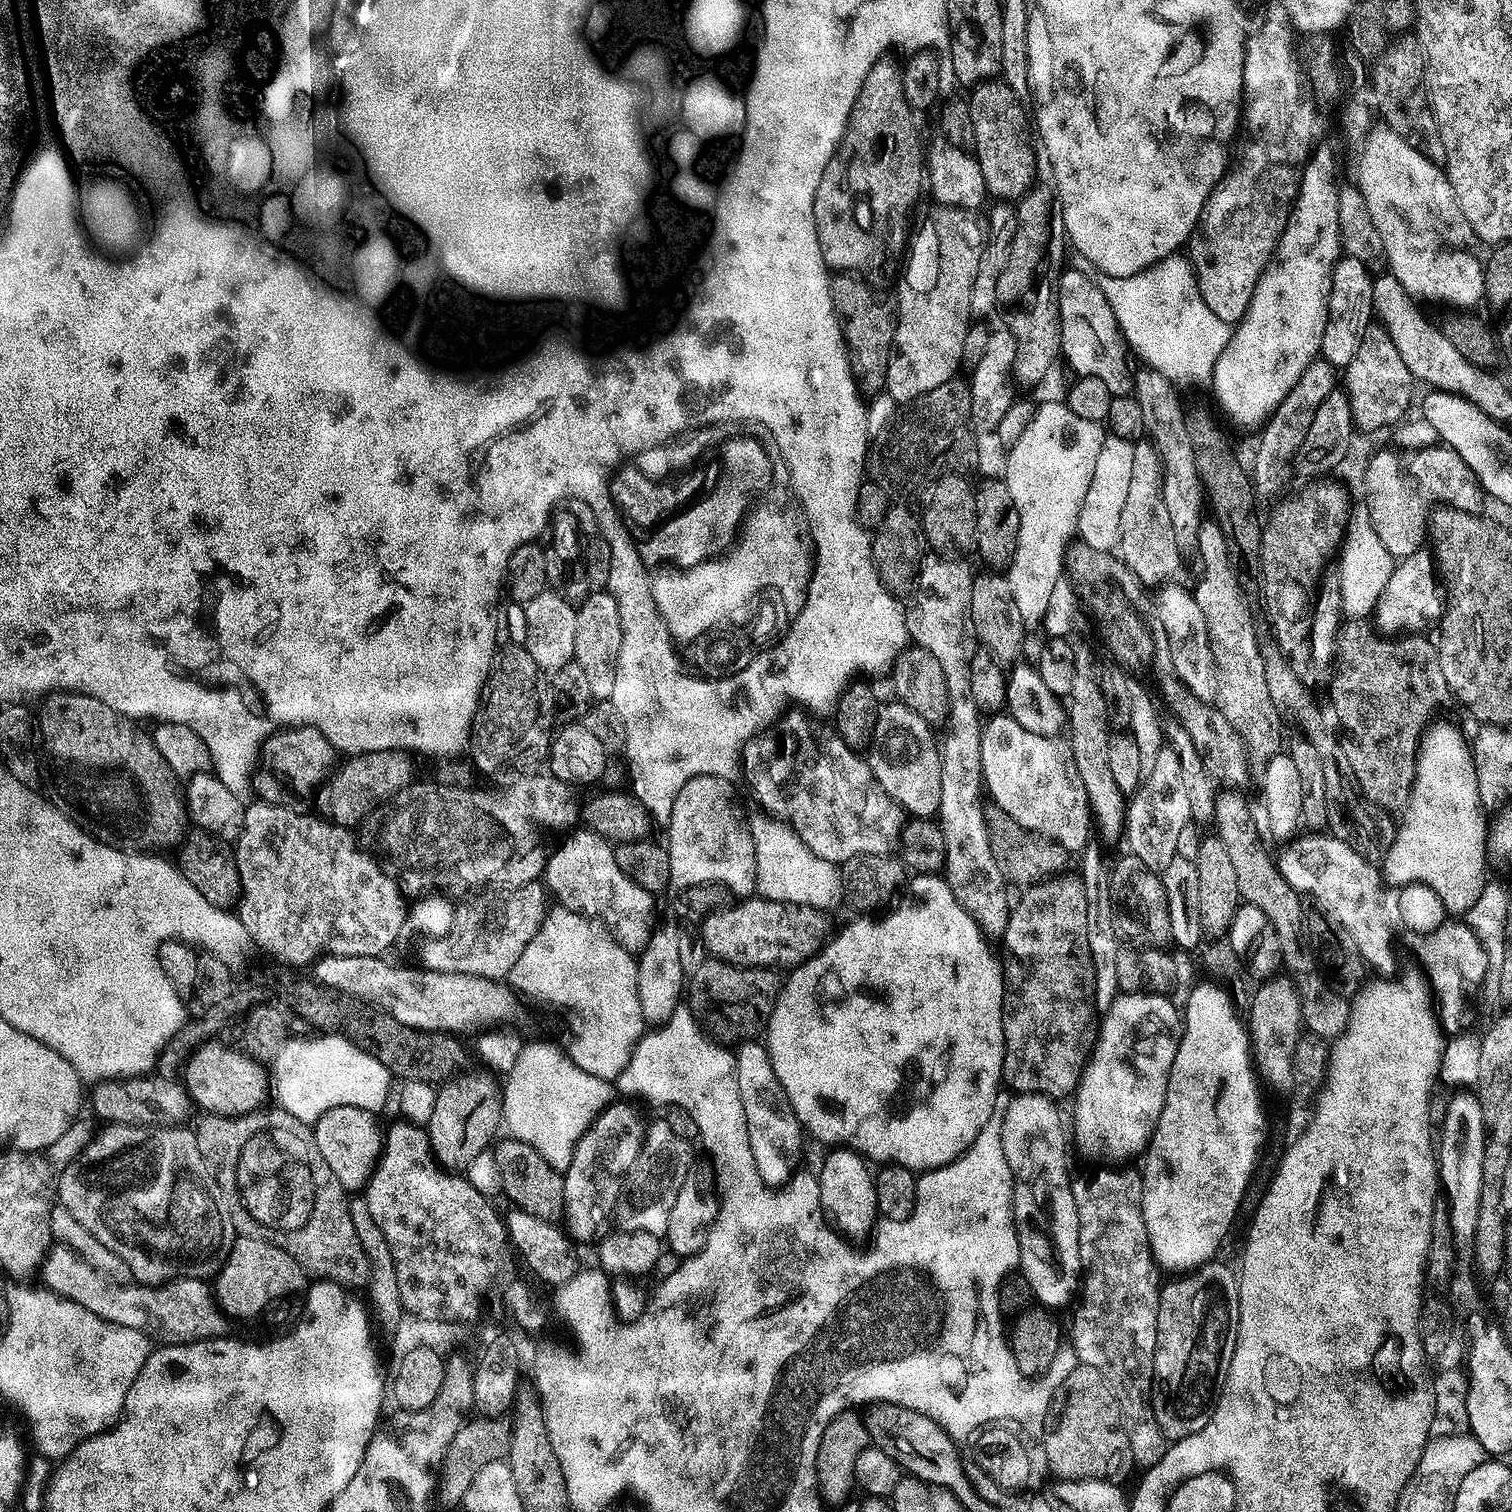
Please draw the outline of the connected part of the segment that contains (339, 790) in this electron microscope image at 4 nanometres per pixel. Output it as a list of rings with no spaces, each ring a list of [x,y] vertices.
[[[404,750],[367,752],[361,756],[345,759],[329,775],[327,781],[315,789],[316,808],[321,812],[319,815],[332,821],[333,824],[355,825],[355,820],[363,818],[364,811],[368,812],[391,801],[397,792],[413,783],[414,777],[408,759],[409,753]]]

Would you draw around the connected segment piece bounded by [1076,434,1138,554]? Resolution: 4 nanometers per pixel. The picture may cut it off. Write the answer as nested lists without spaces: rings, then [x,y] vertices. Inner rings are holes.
[[[1115,434],[1105,435],[1102,446],[1098,450],[1098,462],[1094,462],[1094,474],[1090,478],[1090,486],[1086,490],[1086,498],[1082,502],[1082,510],[1078,514],[1076,532],[1085,549],[1101,554],[1107,548],[1115,549],[1120,538],[1120,519],[1122,505],[1126,502],[1126,489],[1130,487],[1130,469],[1134,467],[1137,449],[1133,441]]]

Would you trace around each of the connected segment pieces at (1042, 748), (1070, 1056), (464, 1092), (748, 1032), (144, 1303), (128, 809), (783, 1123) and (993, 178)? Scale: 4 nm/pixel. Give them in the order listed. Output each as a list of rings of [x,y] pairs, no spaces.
[[[1001,714],[996,716],[992,721],[983,725],[980,733],[980,774],[982,777],[983,791],[986,793],[987,799],[992,799],[997,804],[999,811],[1003,815],[1007,816],[1009,820],[1014,821],[1016,824],[1022,825],[1027,832],[1037,832],[1039,836],[1043,836],[1045,840],[1051,840],[1054,844],[1061,844],[1063,848],[1069,850],[1079,849],[1082,842],[1089,839],[1088,828],[1084,825],[1084,816],[1080,813],[1080,804],[1082,808],[1082,789],[1080,787],[1080,775],[1076,769],[1076,763],[1072,757],[1072,746],[1071,743],[1065,742],[1064,744],[1060,740],[1052,741],[1050,737],[1044,736],[1043,731],[1031,732],[1026,730],[1018,722],[1014,722],[1011,716],[1007,714]]]
[[[1061,874],[1053,876],[1051,880],[1043,880],[1037,884],[1029,884],[1023,889],[1020,901],[1015,901],[1014,907],[1008,914],[1008,925],[1004,927],[1002,939],[1004,939],[1004,956],[1002,952],[1002,971],[1004,973],[1004,1065],[1002,1076],[1016,1094],[1025,1092],[1043,1092],[1045,1096],[1061,1098],[1075,1089],[1085,1063],[1086,1056],[1080,1053],[1080,1047],[1084,1044],[1084,1031],[1088,1028],[1088,1019],[1091,1018],[1091,1004],[1093,1003],[1093,984],[1095,974],[1092,972],[1091,954],[1088,952],[1088,904],[1086,890],[1079,875],[1068,876]]]
[[[472,1072],[469,1076],[453,1075],[443,1081],[442,1087],[437,1091],[434,1102],[434,1114],[426,1126],[428,1145],[432,1147],[432,1155],[441,1165],[449,1164],[449,1169],[456,1170],[459,1166],[466,1166],[473,1158],[485,1151],[493,1143],[492,1131],[502,1124],[502,1092],[496,1089],[496,1084],[491,1080],[491,1075],[483,1076],[480,1072]]]
[[[711,958],[690,972],[686,984],[686,1004],[705,1029],[725,1032],[728,1036],[756,1038],[765,1031],[768,1019],[780,995],[782,980],[770,968],[745,968]]]
[[[61,1243],[51,1249],[50,1259],[43,1272],[45,1286],[50,1291],[65,1296],[65,1301],[81,1304],[103,1320],[137,1328],[153,1337],[161,1336],[161,1341],[191,1344],[219,1337],[223,1333],[220,1331],[224,1328],[225,1313],[218,1307],[209,1285],[207,1288],[203,1279],[179,1278],[168,1283],[157,1283],[155,1286],[143,1282],[109,1280],[104,1273],[87,1264],[73,1248]]]
[[[66,692],[63,694],[52,694],[43,701],[44,709],[40,712],[40,732],[44,735],[44,748],[48,751],[48,756],[52,759],[52,768],[56,771],[56,796],[55,799],[63,804],[69,816],[81,825],[86,832],[92,833],[97,840],[103,844],[109,844],[115,848],[121,847],[125,850],[147,853],[149,850],[164,850],[167,844],[179,845],[186,835],[186,829],[190,824],[188,809],[185,807],[185,797],[182,795],[181,785],[178,778],[166,766],[166,758],[158,754],[158,746],[154,746],[151,735],[147,731],[143,732],[139,723],[133,722],[122,713],[117,712],[111,703],[99,700],[93,696],[84,696],[80,692]]]
[[[744,1042],[736,1052],[734,1077],[736,1090],[740,1095],[745,1122],[748,1127],[750,1154],[762,1182],[772,1189],[788,1183],[793,1175],[792,1163],[800,1152],[802,1126],[778,1082],[768,1057],[768,1049],[760,1042]]]
[[[999,79],[981,82],[971,92],[970,107],[976,135],[974,155],[980,162],[985,189],[1001,201],[1019,201],[1029,195],[1028,187],[1036,180],[1036,152],[1028,141],[1029,117],[1028,120],[1024,117],[1021,101]]]

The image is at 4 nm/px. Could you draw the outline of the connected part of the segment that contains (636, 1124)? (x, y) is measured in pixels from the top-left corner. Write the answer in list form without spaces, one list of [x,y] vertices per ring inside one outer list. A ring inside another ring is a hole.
[[[613,1102],[597,1114],[592,1125],[584,1131],[582,1138],[574,1146],[574,1158],[570,1158],[570,1166],[562,1173],[564,1178],[562,1224],[567,1235],[577,1245],[601,1239],[605,1231],[604,1223],[609,1223],[612,1208],[620,1193],[622,1177],[634,1162],[640,1143],[644,1139],[646,1120],[640,1117],[639,1110],[632,1105],[635,1103],[620,1103],[624,1104]]]

